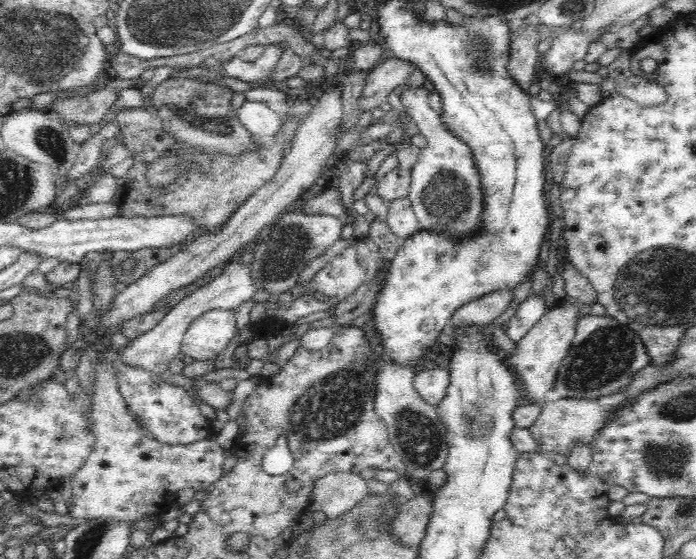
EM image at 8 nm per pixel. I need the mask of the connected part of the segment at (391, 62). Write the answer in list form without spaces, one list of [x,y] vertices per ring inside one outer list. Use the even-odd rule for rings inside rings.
[[[392,57],[376,64],[369,70],[367,79],[360,96],[361,110],[370,110],[379,108],[382,102],[388,102],[387,98],[390,92],[405,84],[410,78],[410,74],[416,70],[416,65],[408,60]]]

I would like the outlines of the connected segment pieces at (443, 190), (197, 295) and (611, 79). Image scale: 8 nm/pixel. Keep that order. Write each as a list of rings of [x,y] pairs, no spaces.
[[[423,86],[410,87],[400,96],[408,117],[428,141],[428,146],[421,149],[418,163],[410,172],[411,190],[408,198],[416,213],[420,231],[431,230],[453,238],[472,236],[480,228],[480,220],[484,214],[482,178],[470,146],[451,132],[444,125],[441,116],[430,108],[428,93],[428,89]]]
[[[228,263],[222,274],[209,283],[198,287],[195,291],[188,293],[187,297],[179,301],[175,307],[172,307],[154,328],[138,335],[135,339],[130,339],[123,347],[115,348],[118,363],[134,368],[143,368],[158,375],[164,373],[165,370],[168,371],[170,360],[181,356],[183,336],[194,318],[198,318],[210,309],[238,309],[242,302],[253,298],[257,288],[253,285],[253,280],[250,277],[250,268],[252,268],[252,264]]]
[[[622,49],[619,56],[607,65],[608,76],[599,84],[604,97],[620,94],[640,106],[654,106],[667,99],[664,86],[630,70],[631,50]]]

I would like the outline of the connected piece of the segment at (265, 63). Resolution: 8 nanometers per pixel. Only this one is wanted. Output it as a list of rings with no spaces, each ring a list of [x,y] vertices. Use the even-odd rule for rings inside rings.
[[[283,44],[265,45],[264,52],[253,61],[243,61],[238,56],[227,60],[220,68],[227,76],[244,82],[264,82],[275,69],[282,56]]]

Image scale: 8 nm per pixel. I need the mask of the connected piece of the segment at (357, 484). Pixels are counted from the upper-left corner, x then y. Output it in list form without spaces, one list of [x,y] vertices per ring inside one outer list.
[[[336,471],[316,480],[308,509],[324,512],[329,520],[350,512],[369,495],[367,480],[359,473]]]

